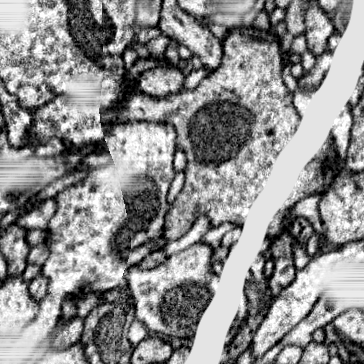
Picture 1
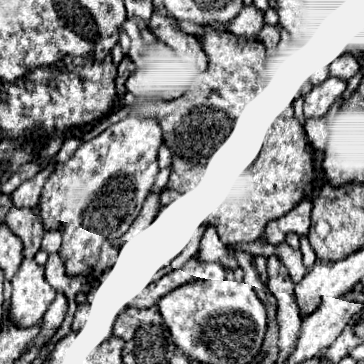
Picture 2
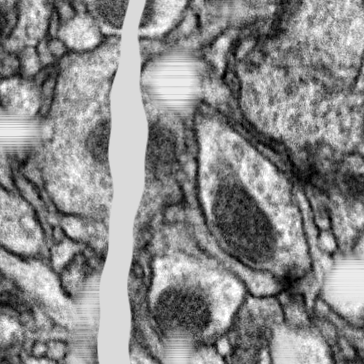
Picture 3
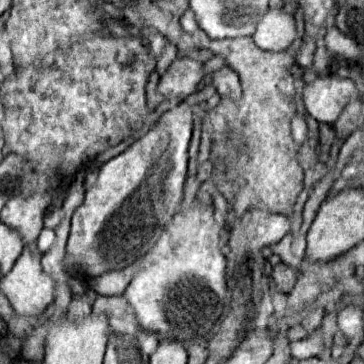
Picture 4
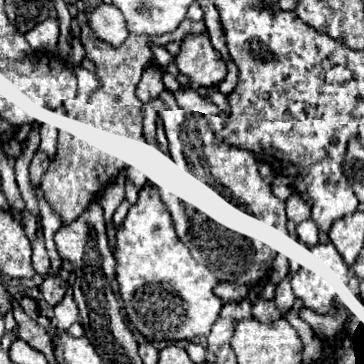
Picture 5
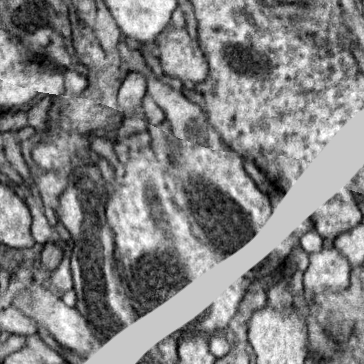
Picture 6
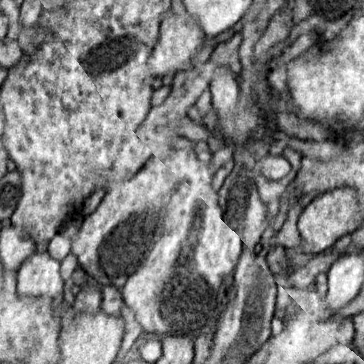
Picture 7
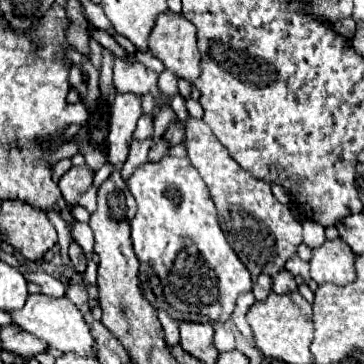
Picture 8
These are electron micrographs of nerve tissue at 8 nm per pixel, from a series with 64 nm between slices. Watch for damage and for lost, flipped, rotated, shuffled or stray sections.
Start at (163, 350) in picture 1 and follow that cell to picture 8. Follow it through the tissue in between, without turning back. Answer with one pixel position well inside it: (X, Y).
(195, 338)

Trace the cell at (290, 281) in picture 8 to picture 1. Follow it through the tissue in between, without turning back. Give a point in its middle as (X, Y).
(70, 333)

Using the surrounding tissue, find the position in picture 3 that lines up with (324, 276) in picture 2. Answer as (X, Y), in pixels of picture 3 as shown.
(32, 269)

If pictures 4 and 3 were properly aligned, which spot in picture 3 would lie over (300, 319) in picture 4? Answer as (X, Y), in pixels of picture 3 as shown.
(55, 319)

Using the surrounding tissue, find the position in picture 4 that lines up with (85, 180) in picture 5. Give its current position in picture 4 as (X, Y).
(257, 170)

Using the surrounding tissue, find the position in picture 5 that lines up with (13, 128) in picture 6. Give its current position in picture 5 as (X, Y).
(26, 154)

